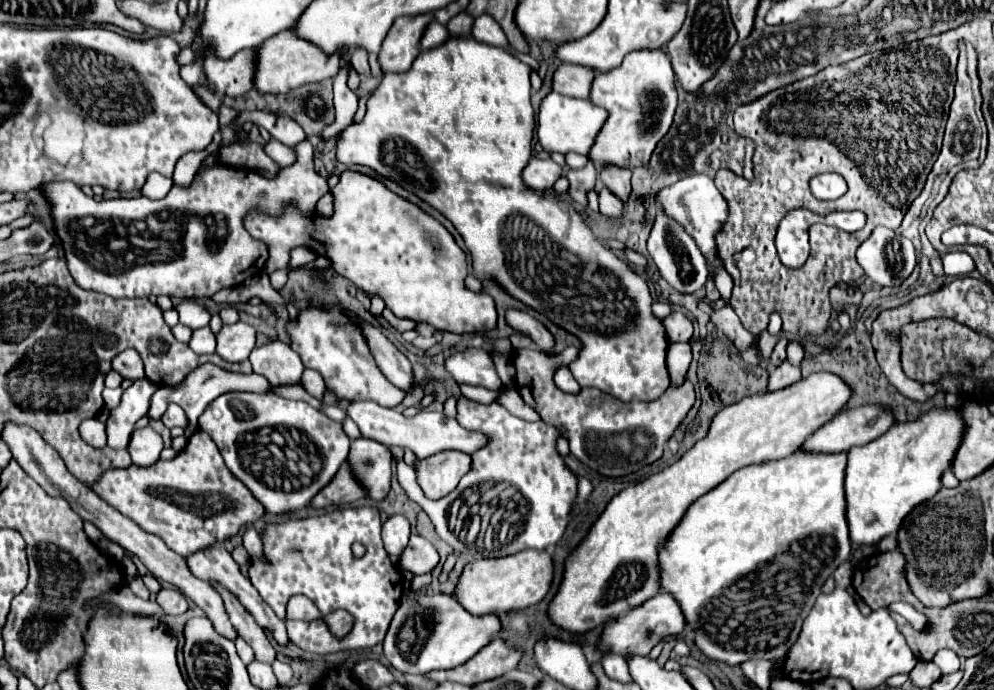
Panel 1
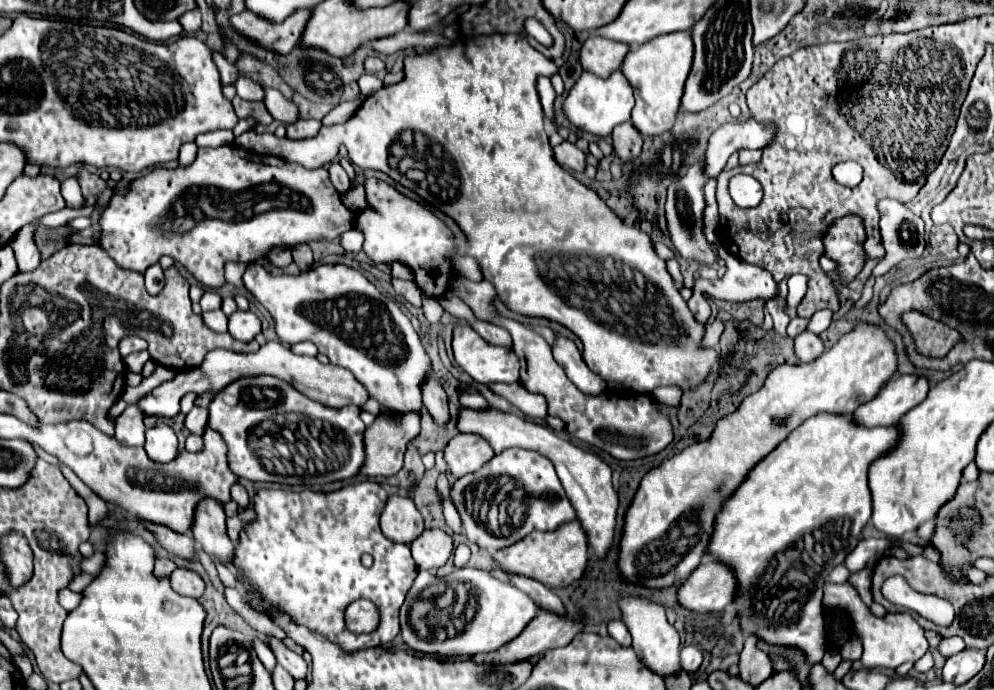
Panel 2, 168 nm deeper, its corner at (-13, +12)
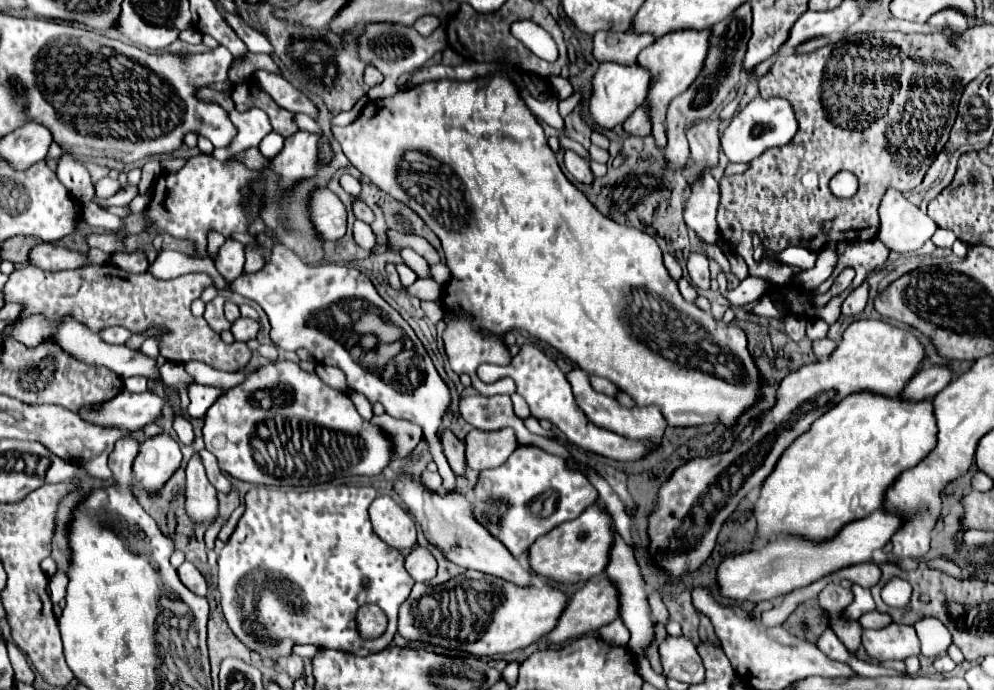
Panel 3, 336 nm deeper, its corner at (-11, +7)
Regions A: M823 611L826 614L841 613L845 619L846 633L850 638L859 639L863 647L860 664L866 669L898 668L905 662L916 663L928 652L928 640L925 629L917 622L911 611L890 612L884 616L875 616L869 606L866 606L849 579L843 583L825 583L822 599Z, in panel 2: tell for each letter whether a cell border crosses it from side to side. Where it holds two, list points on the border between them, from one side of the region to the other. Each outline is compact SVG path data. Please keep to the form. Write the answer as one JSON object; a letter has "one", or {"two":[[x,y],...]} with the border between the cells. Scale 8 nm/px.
{"A":"one"}

